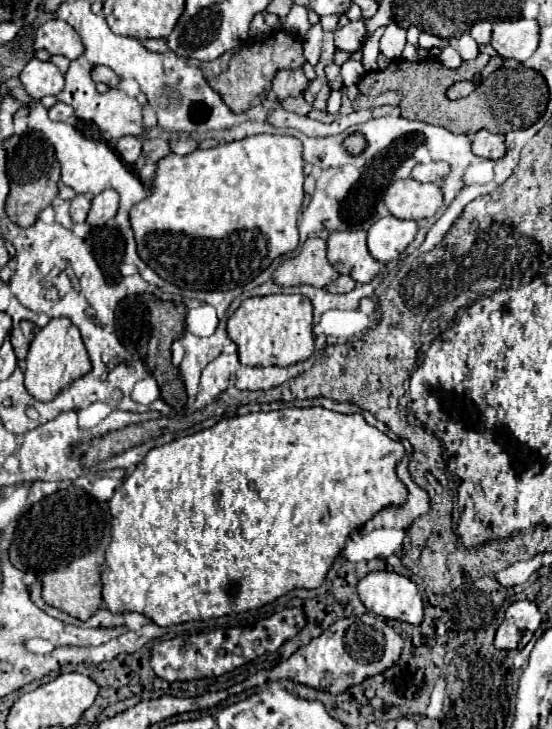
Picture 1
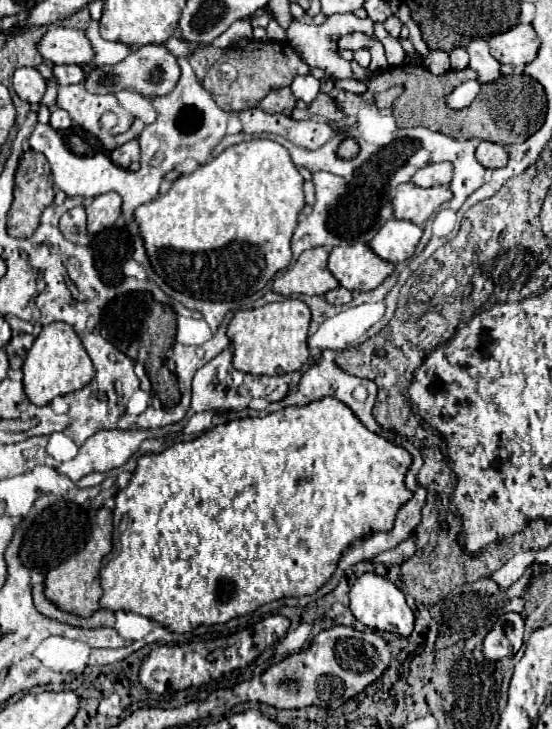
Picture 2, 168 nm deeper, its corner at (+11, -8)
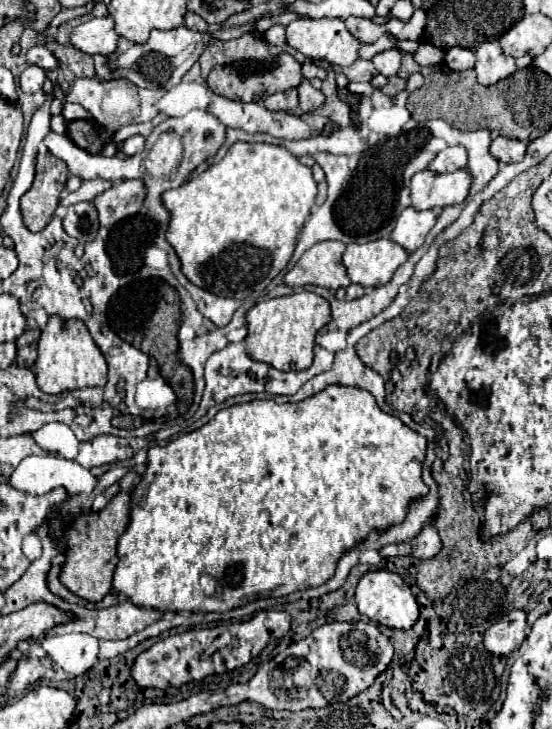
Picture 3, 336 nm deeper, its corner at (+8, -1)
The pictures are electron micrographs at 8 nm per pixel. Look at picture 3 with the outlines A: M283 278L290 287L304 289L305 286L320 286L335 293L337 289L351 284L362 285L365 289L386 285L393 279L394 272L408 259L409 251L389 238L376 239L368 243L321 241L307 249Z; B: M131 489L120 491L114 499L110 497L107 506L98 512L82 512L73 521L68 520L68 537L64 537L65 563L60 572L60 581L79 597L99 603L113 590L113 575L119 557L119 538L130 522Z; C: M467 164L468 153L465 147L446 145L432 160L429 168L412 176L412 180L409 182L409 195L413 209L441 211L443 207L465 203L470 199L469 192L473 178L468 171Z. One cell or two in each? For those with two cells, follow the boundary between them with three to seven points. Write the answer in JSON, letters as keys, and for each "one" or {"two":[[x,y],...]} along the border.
{"A":{"two":[[347,244],[342,253],[342,263],[352,283]]},"B":"one","C":{"two":[[428,168],[436,172],[450,172],[457,168],[466,168]]}}

